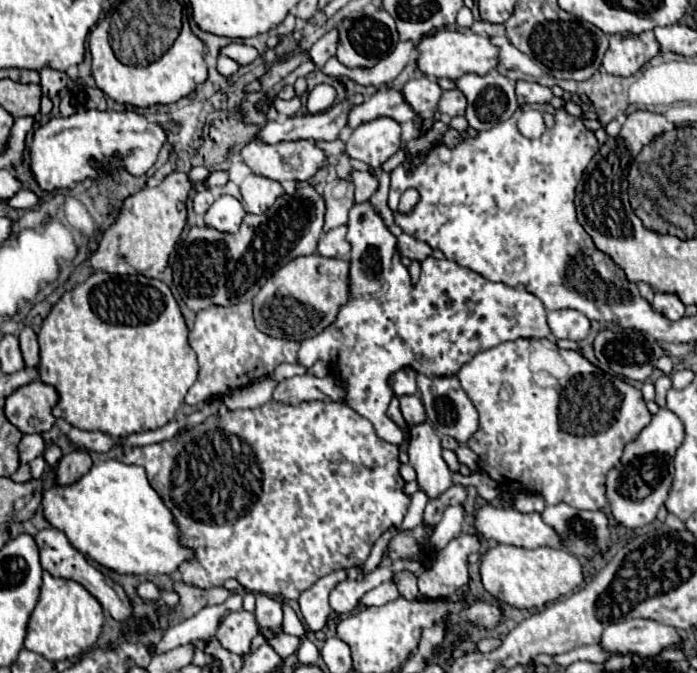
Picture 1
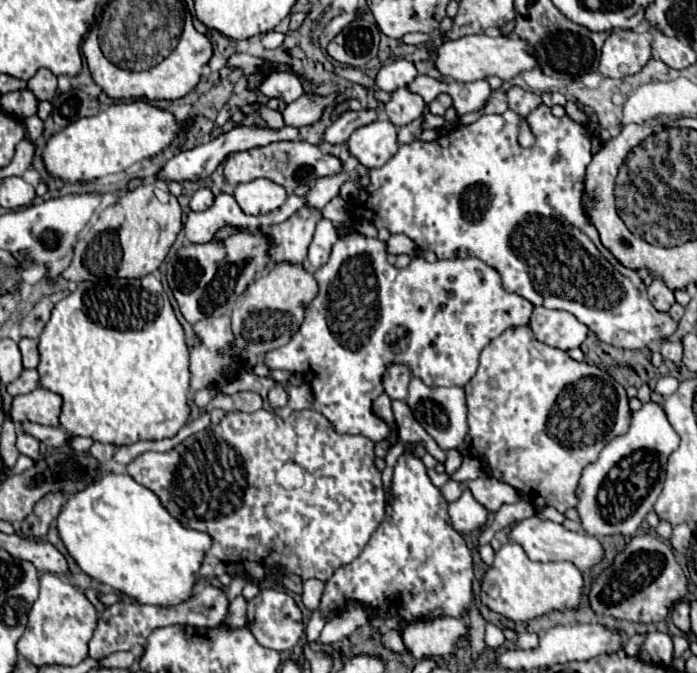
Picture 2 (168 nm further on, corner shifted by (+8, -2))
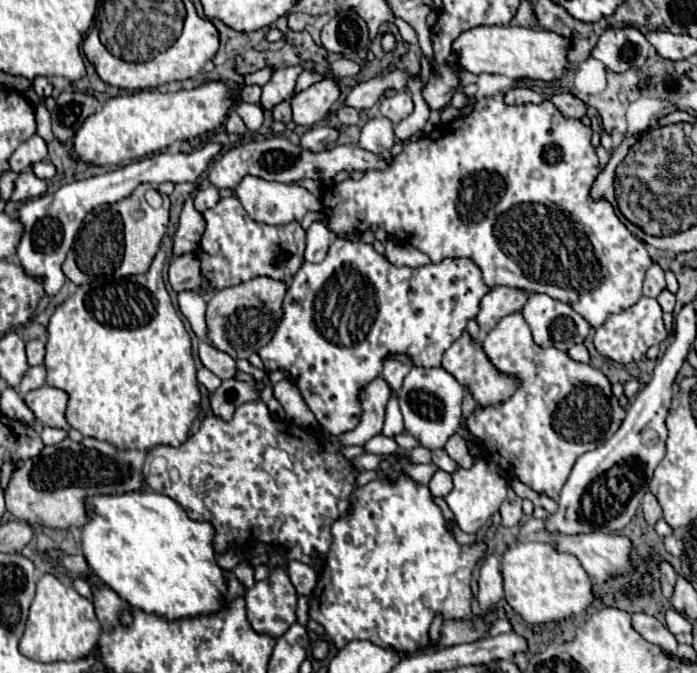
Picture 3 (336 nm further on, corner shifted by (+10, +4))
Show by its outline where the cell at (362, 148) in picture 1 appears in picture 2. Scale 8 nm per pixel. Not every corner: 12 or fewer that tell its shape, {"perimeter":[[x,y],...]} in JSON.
{"perimeter":[[374,121],[346,141],[366,169],[382,167],[396,151],[396,127]]}

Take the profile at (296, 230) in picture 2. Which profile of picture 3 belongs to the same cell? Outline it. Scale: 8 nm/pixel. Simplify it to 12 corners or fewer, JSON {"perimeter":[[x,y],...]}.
{"perimeter":[[236,197],[204,211],[200,271],[214,289],[288,283],[306,233],[248,217]]}

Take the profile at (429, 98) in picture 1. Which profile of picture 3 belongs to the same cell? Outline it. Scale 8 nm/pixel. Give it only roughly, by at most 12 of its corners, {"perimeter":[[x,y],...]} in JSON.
{"perimeter":[[404,91],[380,101],[380,113],[394,125],[414,109]]}

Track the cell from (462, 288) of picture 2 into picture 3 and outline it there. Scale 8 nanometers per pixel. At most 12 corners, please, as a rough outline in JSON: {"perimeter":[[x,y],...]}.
{"perimeter":[[334,239],[258,355],[332,437],[388,353],[440,367],[488,293],[468,259]]}

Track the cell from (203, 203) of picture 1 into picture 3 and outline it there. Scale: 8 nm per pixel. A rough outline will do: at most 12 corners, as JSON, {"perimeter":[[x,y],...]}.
{"perimeter":[[212,185],[198,191],[194,205],[200,213],[214,207],[220,199]]}

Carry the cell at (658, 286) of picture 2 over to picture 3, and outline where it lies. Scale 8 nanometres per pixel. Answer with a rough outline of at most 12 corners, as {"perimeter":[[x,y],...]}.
{"perimeter":[[658,263],[646,271],[644,295],[658,297],[666,289]]}

